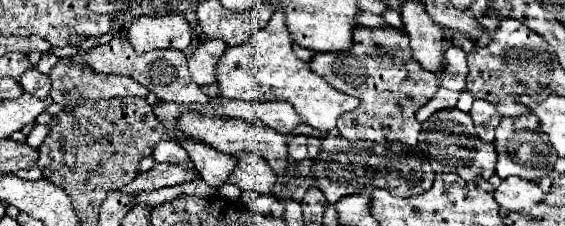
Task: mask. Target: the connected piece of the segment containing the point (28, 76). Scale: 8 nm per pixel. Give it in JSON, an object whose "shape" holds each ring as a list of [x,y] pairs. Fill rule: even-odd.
{"shape":[[[28,69],[22,75],[20,85],[22,85],[22,89],[26,93],[32,93],[34,97],[40,97],[40,99],[48,97],[48,93],[50,93],[50,79],[48,79],[48,75],[38,73],[36,69]]]}

